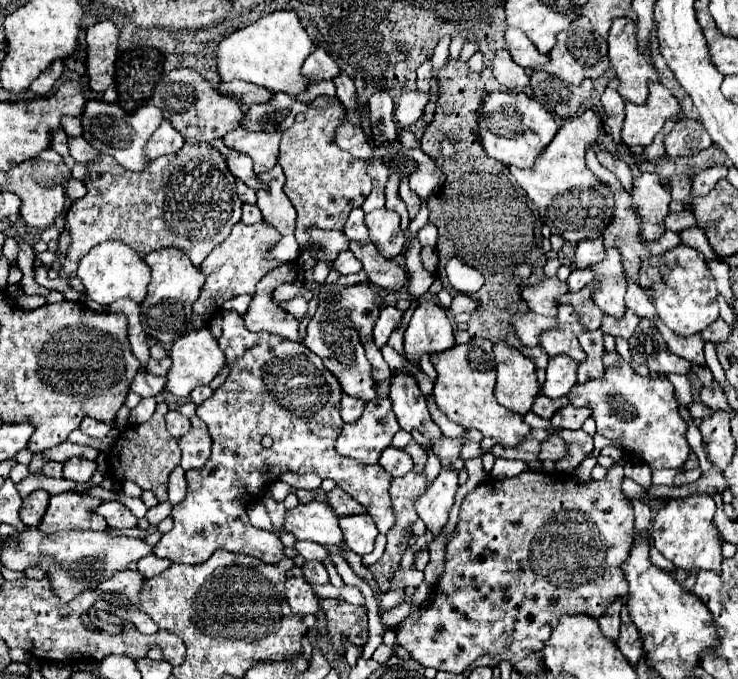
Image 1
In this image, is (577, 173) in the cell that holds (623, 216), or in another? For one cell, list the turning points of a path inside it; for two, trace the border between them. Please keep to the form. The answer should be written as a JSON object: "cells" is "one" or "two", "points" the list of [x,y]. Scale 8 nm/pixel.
{"cells":"two","points":[[589,148],[585,153],[586,166],[597,175],[600,182],[607,186],[607,189],[610,189],[615,200],[612,219],[601,233]]}

